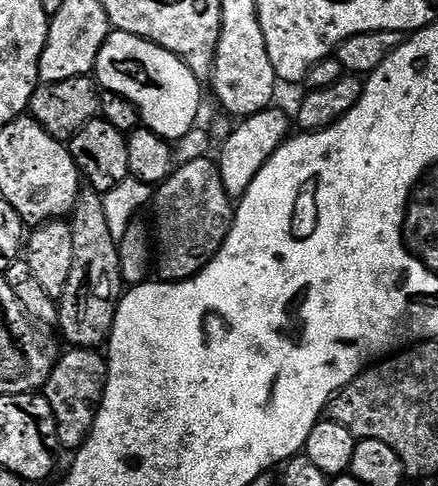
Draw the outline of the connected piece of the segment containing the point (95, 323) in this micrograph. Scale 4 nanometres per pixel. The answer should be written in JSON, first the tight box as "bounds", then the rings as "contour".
{"bounds":[57,186,125,350],"contour":[[[90,186],[80,191],[69,223],[73,230],[73,270],[69,270],[69,282],[65,282],[65,290],[57,298],[57,328],[63,331],[62,339],[67,339],[70,347],[99,350],[111,339],[115,315],[125,291],[119,245],[117,237],[109,234],[103,196]]]}

